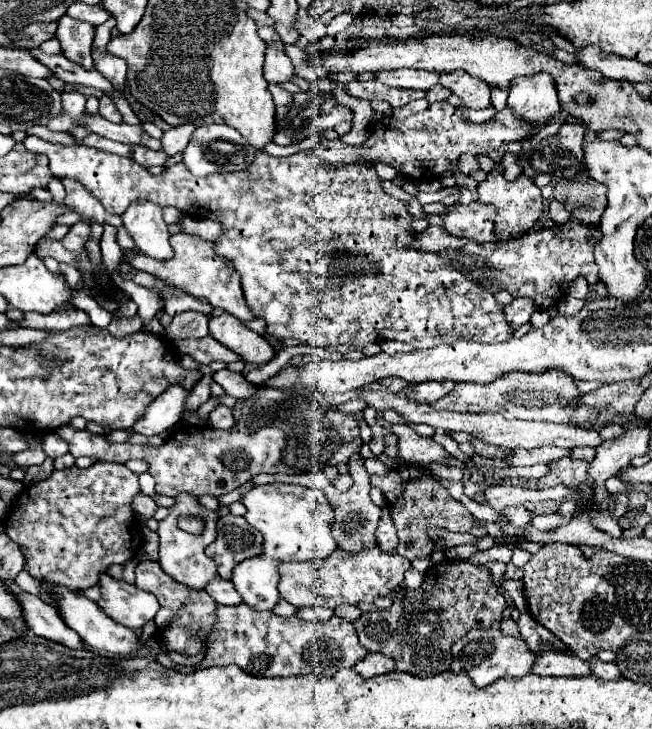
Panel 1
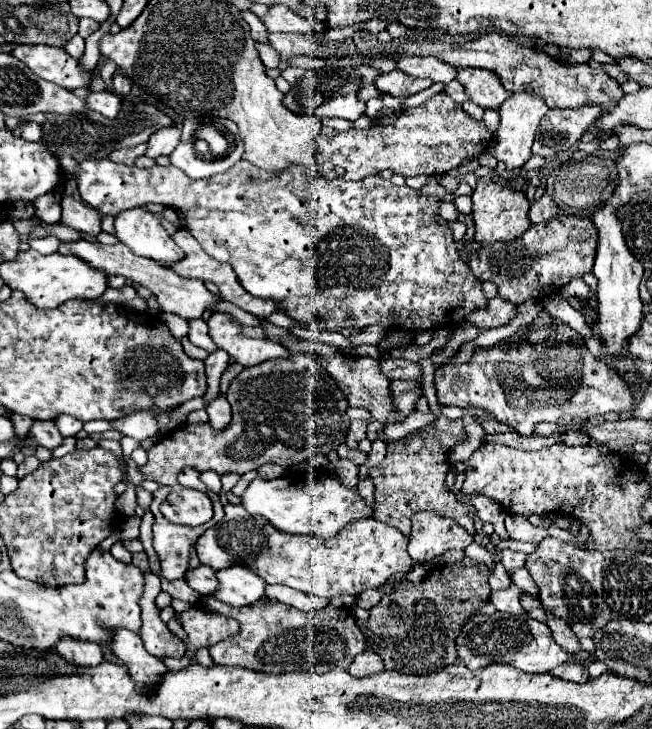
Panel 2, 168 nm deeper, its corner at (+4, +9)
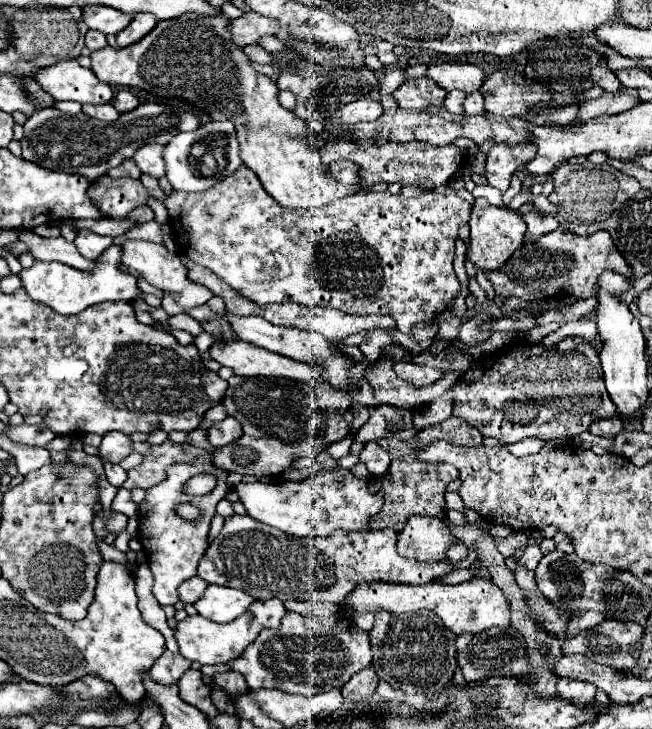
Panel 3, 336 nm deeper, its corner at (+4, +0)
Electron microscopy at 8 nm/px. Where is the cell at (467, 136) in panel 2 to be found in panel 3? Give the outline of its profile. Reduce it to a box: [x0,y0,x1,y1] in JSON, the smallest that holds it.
[321,141,463,189]

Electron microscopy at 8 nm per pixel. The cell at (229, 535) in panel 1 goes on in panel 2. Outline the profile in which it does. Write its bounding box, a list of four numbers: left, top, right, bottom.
[195,504,411,598]

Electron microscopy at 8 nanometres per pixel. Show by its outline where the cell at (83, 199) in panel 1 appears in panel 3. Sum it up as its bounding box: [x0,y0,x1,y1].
[75,229,113,259]

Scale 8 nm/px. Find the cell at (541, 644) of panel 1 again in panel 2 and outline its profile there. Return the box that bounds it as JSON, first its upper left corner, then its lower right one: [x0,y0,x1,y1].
[549,664,589,682]

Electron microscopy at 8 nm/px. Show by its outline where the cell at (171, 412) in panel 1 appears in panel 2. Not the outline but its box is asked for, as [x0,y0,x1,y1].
[113,410,159,442]

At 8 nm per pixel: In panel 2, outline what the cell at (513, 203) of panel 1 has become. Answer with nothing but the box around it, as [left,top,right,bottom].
[471,178,529,242]

